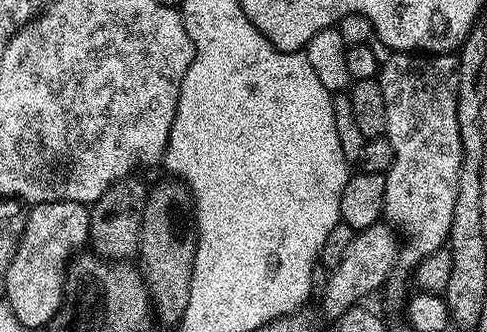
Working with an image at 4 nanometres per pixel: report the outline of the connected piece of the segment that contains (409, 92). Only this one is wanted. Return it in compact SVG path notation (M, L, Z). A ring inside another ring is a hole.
M394 52L384 61L379 74L383 103L387 107L385 136L391 147L395 147L395 159L385 174L383 217L390 226L409 236L403 257L410 263L420 261L448 242L451 215L455 215L461 166L457 63L458 58L453 55Z

